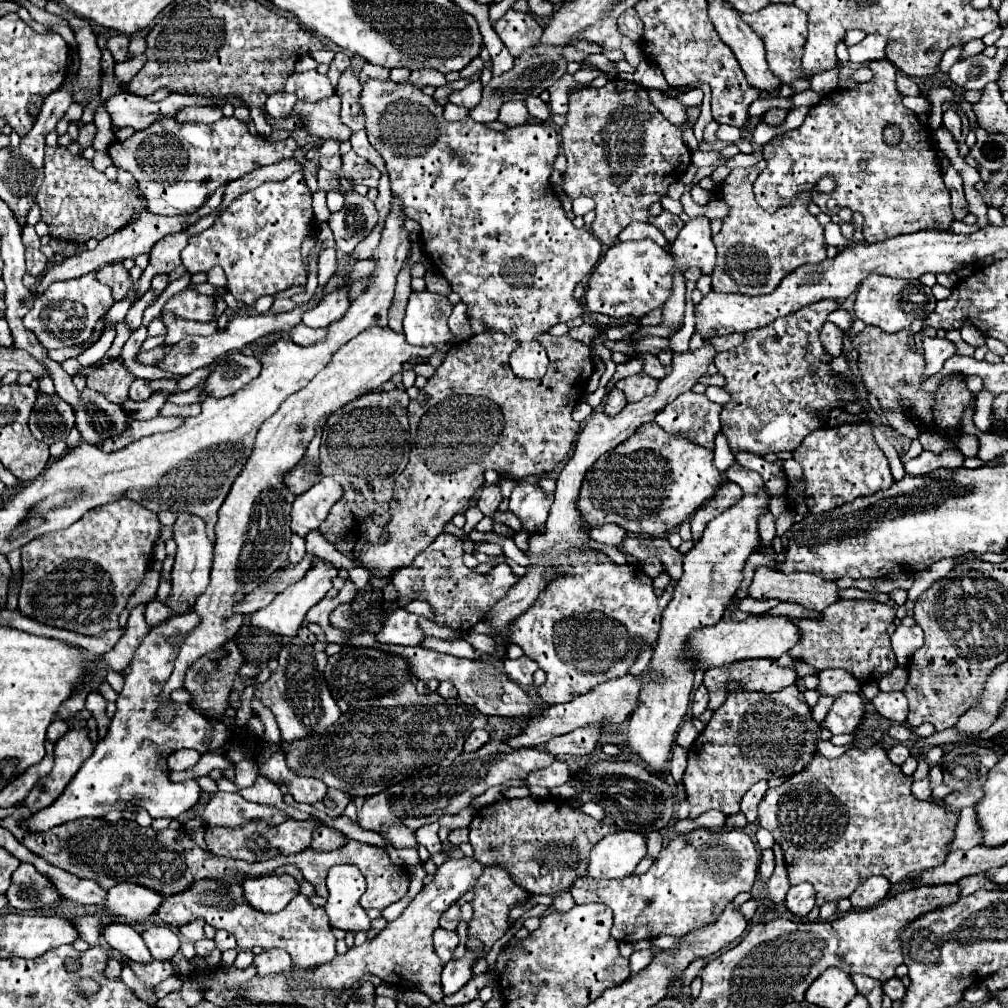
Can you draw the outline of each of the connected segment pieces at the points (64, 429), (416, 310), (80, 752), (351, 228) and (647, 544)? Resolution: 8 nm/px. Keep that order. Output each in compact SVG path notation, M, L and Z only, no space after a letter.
M37 390L37 402L29 418L33 436L45 444L65 440L75 426L75 412L57 394L43 394Z
M429 290L411 292L407 314L403 320L403 332L407 342L413 346L431 346L439 344L437 350L443 350L443 344L451 340L447 318L453 306L447 296L433 294Z
M73 728L55 744L55 766L53 770L41 778L29 796L25 798L25 806L31 812L39 812L45 806L53 804L83 762L93 754L93 742L89 738L89 728Z
M357 192L353 194L347 194L345 196L345 206L337 212L337 214L331 214L329 218L329 226L335 234L335 242L337 242L337 248L343 250L343 252L351 252L363 238L369 236L369 232L377 226L379 222L379 216L377 216L377 210L375 210L375 204L369 200L369 198L363 198L359 196Z
M629 536L619 550L623 554L635 556L637 560L657 558L661 564L665 564L665 568L673 580L679 580L683 574L683 568L681 568L683 554L679 554L675 548L671 548L671 544L665 538L631 538Z

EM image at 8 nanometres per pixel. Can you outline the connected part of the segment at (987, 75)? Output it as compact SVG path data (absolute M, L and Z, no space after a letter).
M977 54L973 58L955 62L953 68L949 70L949 80L959 90L981 90L989 82L999 78L999 70L1001 70L1001 62L997 62L995 58Z

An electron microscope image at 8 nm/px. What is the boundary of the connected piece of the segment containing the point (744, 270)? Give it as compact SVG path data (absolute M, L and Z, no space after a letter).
M756 167L733 168L733 172L727 176L727 180L717 188L717 196L727 200L731 214L723 220L723 228L717 236L713 236L713 242L717 246L717 262L713 270L713 290L715 292L737 292L737 294L769 294L777 288L777 284L793 272L801 264L817 264L825 258L825 238L823 238L823 226L817 222L813 214L809 214L807 204L811 202L809 192L800 192L797 198L793 198L785 208L769 214L757 206L757 200L753 196L753 182L760 175Z

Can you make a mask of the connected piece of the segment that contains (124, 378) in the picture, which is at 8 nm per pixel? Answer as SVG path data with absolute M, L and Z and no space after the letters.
M121 360L103 364L97 370L83 368L81 374L87 376L87 388L105 394L105 398L109 398L109 402L123 404L129 398L127 390L133 382L133 376L123 368Z

